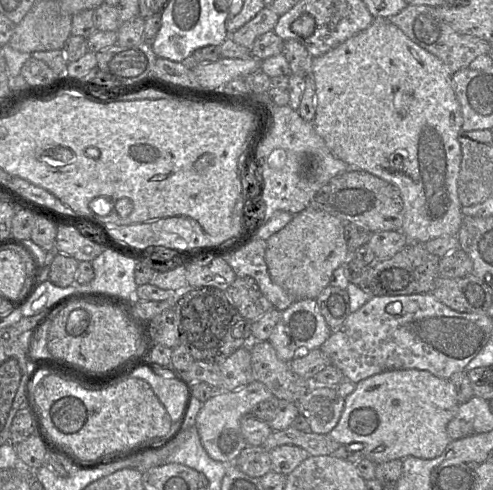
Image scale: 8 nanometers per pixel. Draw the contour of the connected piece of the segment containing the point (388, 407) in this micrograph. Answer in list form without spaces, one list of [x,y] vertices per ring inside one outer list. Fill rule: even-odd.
[[[418,369],[384,371],[356,384],[355,390],[345,398],[340,420],[329,435],[352,451],[363,449],[365,459],[376,465],[407,457],[434,459],[442,455],[452,441],[447,433],[447,425],[455,416],[459,405],[456,391],[449,379]]]

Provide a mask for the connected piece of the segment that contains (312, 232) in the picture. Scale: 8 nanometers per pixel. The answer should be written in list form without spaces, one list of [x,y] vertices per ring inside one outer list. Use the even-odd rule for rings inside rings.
[[[310,206],[293,215],[285,227],[266,241],[265,261],[271,279],[294,299],[315,299],[329,285],[334,270],[349,260],[344,222]]]

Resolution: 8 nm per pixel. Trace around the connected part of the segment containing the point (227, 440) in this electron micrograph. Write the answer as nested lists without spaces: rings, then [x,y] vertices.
[[[253,381],[233,391],[216,391],[216,393],[202,404],[196,417],[197,428],[201,444],[211,459],[224,464],[232,464],[247,443],[241,432],[241,420],[250,416],[252,410],[259,403],[266,400],[276,400],[270,390],[261,382]]]

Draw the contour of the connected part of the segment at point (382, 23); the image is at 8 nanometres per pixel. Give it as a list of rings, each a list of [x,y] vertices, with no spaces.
[[[374,18],[373,22],[361,32],[353,35],[328,52],[313,57],[311,74],[315,81],[315,117],[312,121],[316,133],[322,138],[329,151],[338,159],[347,163],[351,169],[359,169],[371,173],[395,185],[403,201],[403,222],[400,231],[407,237],[409,243],[424,244],[430,239],[440,236],[457,236],[462,213],[462,205],[457,194],[457,182],[462,159],[458,141],[462,131],[463,117],[461,106],[452,87],[452,74],[435,55],[409,39],[388,18]]]

